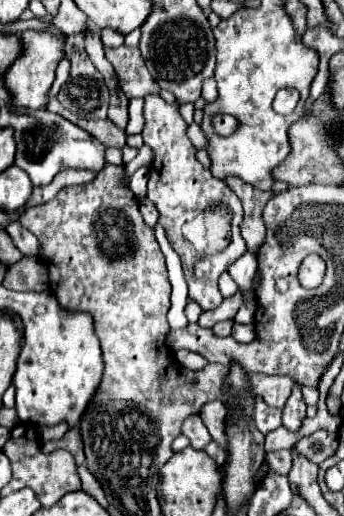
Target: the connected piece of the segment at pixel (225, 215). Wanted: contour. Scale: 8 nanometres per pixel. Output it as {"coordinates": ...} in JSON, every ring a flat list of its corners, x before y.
{"coordinates":[[149,94,149,98,145,98,143,116,143,142,155,154,149,168,147,198,157,206,157,224,165,228,173,250,181,256,189,298,207,300,205,308,215,308,215,300,223,300,217,290,219,276,227,272,231,262,247,252,245,240,241,238,241,200,225,182,213,178,209,168,195,160,195,146,185,134,187,124,177,112,177,104,167,104,159,94]]}

